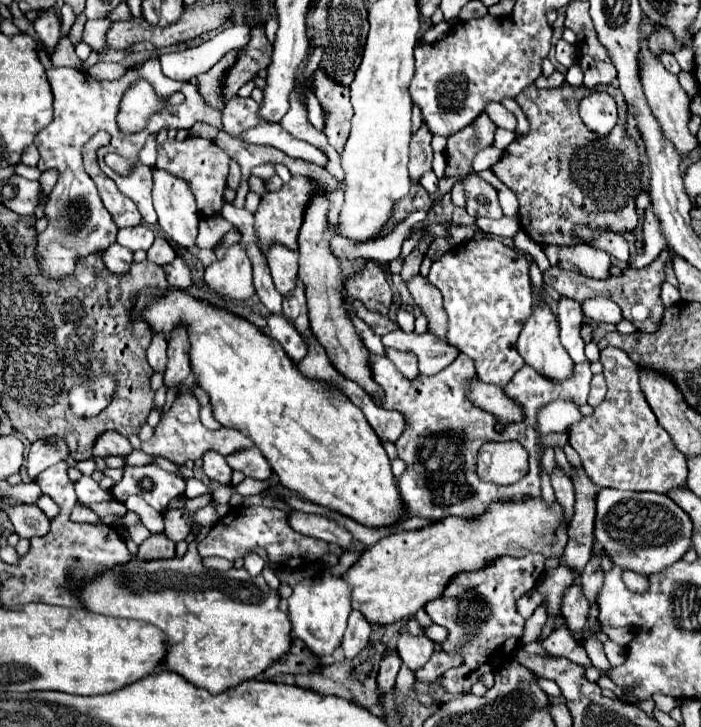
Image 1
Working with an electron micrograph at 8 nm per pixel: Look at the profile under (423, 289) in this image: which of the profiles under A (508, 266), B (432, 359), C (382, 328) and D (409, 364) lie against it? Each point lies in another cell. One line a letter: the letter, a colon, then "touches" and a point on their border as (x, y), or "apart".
A: touches (442, 306)
B: touches (437, 338)
C: apart
D: apart

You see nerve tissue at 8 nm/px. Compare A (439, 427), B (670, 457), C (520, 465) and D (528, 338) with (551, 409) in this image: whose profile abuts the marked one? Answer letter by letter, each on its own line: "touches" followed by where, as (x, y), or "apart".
A: touches (546, 405)
B: touches (574, 424)
C: apart
D: apart

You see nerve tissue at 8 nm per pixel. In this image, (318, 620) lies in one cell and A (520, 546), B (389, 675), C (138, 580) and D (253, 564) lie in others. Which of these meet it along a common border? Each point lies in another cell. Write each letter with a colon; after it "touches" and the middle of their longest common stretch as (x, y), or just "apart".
A: touches (350, 591)
B: apart
C: touches (290, 623)
D: apart

